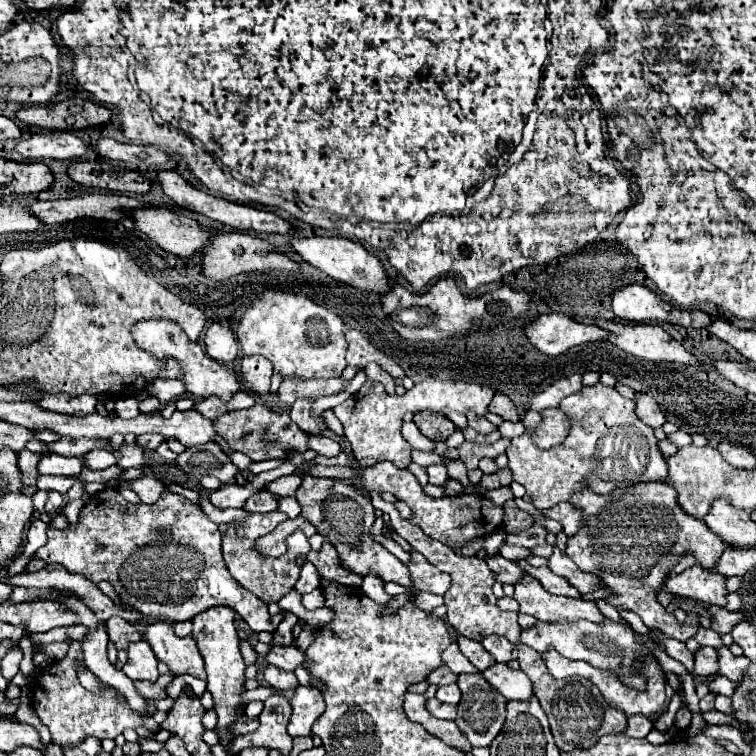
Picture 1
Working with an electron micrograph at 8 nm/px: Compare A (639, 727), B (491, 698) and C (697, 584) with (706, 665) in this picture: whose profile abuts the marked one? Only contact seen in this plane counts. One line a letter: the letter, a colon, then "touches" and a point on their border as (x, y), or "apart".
A: apart
B: apart
C: apart

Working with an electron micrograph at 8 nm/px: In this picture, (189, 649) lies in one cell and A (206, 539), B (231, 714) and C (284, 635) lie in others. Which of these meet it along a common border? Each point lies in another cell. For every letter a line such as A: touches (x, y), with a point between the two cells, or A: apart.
A: touches (162, 621)
B: touches (201, 655)
C: apart

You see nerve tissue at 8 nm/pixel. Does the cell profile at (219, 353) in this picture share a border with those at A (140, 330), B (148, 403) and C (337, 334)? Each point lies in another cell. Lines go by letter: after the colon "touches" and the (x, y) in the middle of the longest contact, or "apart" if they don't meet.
A: touches (213, 358)
B: apart
C: touches (237, 339)

